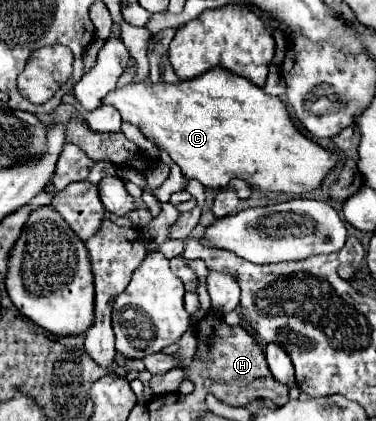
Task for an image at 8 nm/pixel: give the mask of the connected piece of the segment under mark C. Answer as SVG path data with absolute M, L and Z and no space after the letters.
M211 68L201 76L195 76L191 80L179 80L175 84L163 80L151 82L151 78L145 78L143 82L129 82L127 86L109 92L103 98L103 104L117 108L123 122L137 126L147 140L151 140L155 146L171 156L171 160L181 168L185 178L195 178L205 188L225 188L229 180L241 178L257 190L299 196L315 190L321 184L323 176L337 162L335 154L323 150L295 128L285 110L285 104L277 96L265 94L263 88L225 68Z

